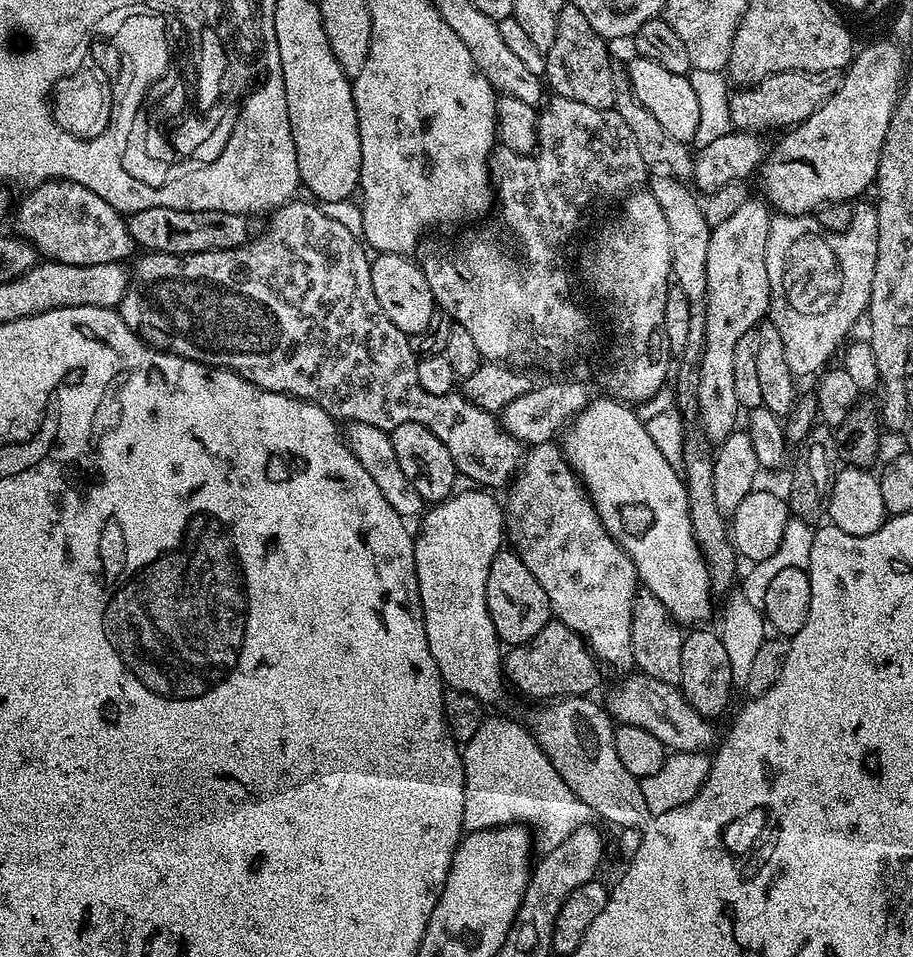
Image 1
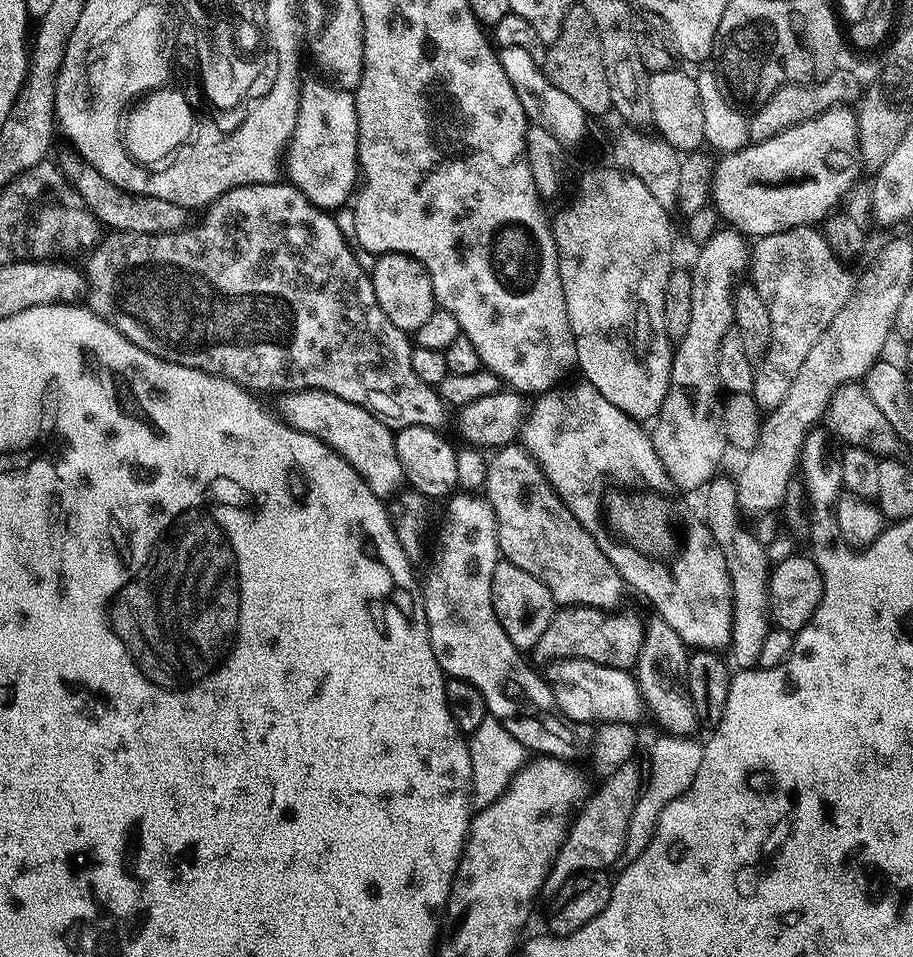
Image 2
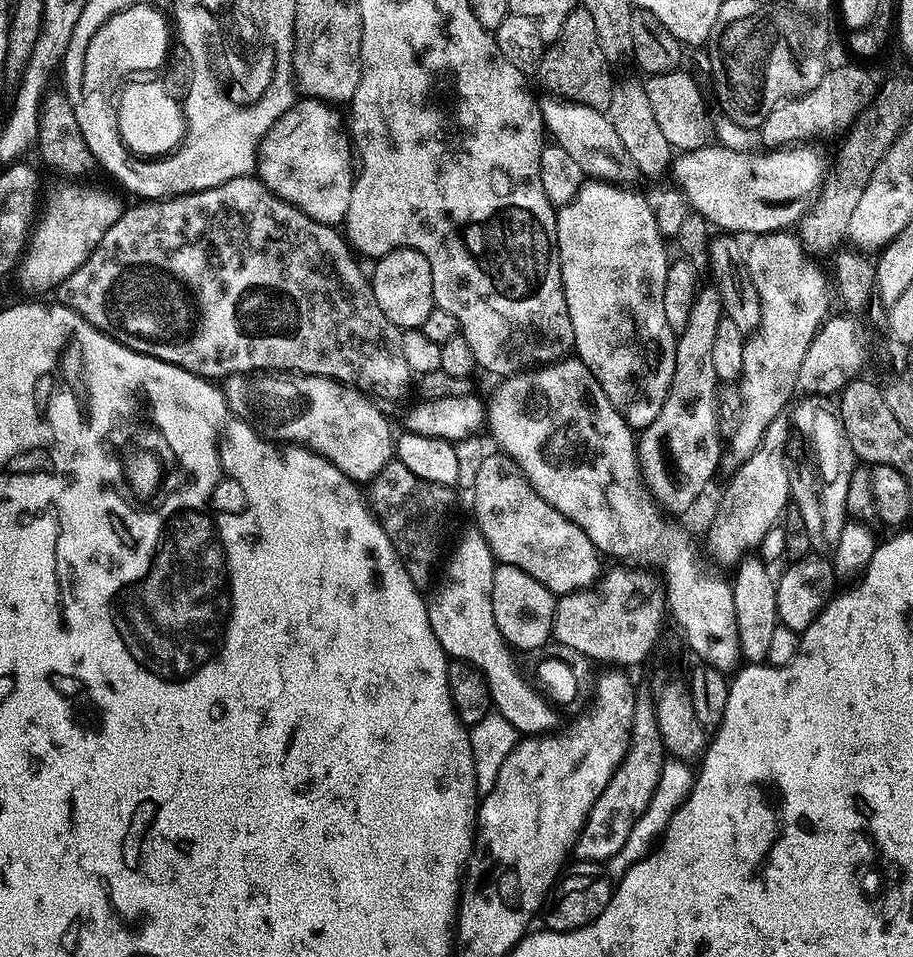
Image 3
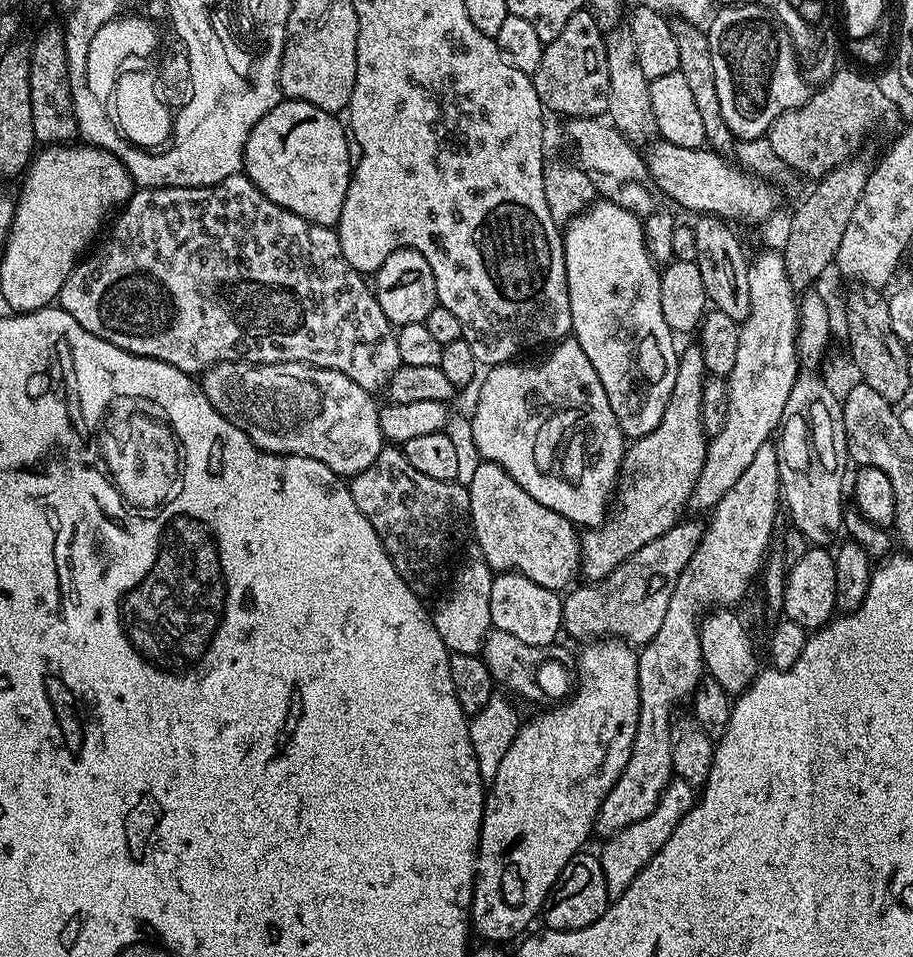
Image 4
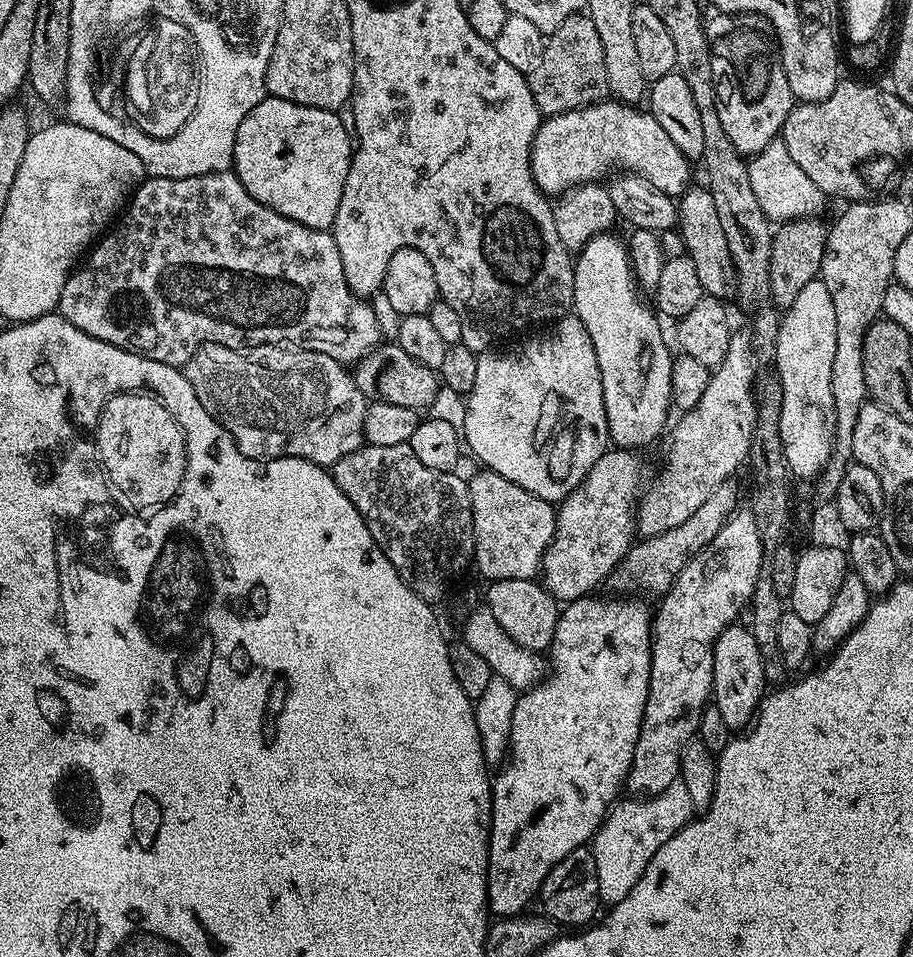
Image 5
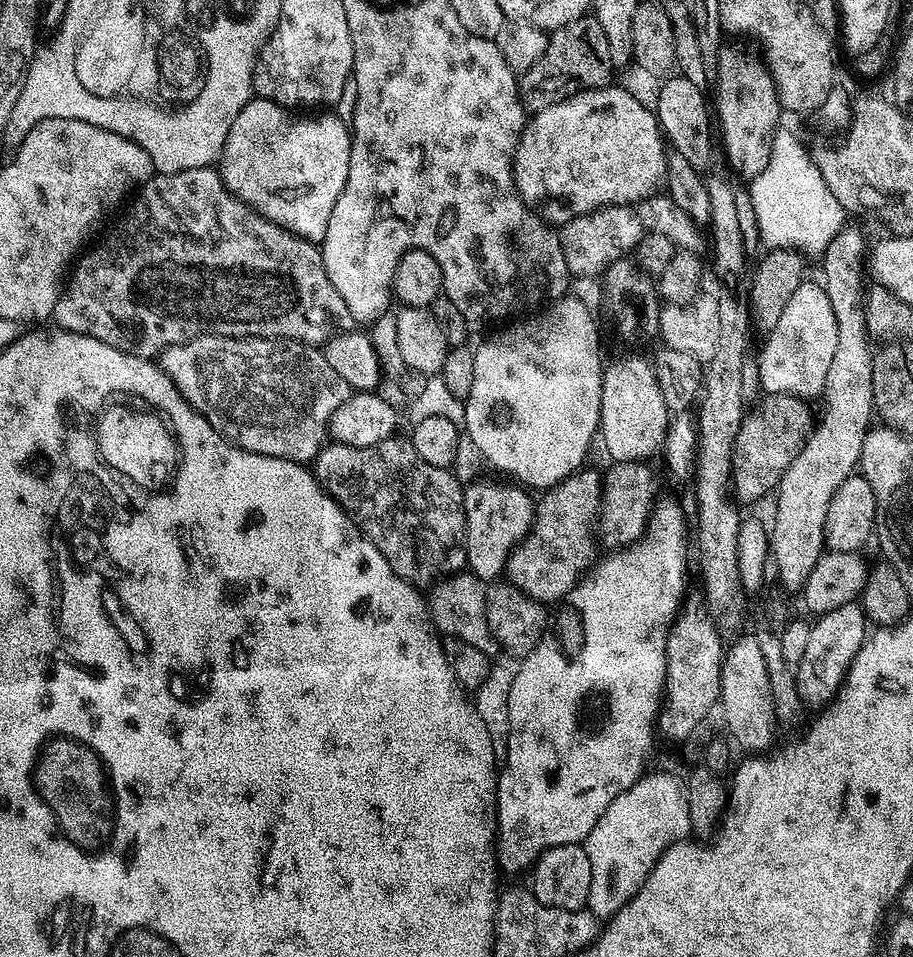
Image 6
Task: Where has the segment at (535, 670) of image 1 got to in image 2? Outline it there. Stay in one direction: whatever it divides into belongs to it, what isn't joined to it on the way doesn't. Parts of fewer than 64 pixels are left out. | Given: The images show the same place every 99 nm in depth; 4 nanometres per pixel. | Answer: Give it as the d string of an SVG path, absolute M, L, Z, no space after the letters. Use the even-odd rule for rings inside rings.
M561 607L550 618L550 626L546 626L542 638L538 638L530 650L531 663L547 666L557 660L589 660L611 668L635 669L644 636L641 617L612 615L598 608Z

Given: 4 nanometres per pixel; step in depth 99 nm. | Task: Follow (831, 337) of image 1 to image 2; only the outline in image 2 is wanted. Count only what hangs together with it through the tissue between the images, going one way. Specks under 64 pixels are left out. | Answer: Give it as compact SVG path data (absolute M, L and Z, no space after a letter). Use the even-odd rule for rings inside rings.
M812 226L791 228L775 232L769 236L761 236L750 248L750 277L751 283L760 293L762 302L766 302L766 310L770 310L770 334L772 341L768 347L767 358L759 365L756 372L756 385L752 387L751 395L756 397L756 403L761 409L777 408L786 398L786 390L790 390L790 382L794 382L802 362L806 362L806 354L814 347L814 342L822 338L822 330L834 322L834 314L846 306L852 297L852 289L856 287L857 277L852 276L848 268L844 268L845 261L837 256L826 242L823 231Z

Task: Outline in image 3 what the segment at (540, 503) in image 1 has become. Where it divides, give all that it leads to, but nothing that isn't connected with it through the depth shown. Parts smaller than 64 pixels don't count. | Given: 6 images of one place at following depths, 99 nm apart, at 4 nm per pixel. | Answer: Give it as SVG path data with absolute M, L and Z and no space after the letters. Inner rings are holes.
M497 450L493 456L486 458L486 463L478 473L478 482L470 492L471 495L476 495L475 525L483 533L499 563L518 566L518 570L526 570L530 578L538 578L538 582L542 582L542 586L549 588L557 597L568 592L591 589L601 579L601 553L597 552L590 538L586 538L580 527L570 522L570 518L566 518L558 510L554 510L550 502L546 502L546 498L535 489L513 456L505 456L503 451Z

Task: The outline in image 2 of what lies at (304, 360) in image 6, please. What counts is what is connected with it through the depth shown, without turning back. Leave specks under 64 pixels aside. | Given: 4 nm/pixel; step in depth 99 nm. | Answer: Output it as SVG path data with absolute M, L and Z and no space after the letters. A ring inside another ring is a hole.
M285 392L279 400L278 412L284 422L299 432L318 438L323 444L330 445L342 458L346 458L368 483L370 490L374 490L377 498L391 501L405 487L393 429L381 422L374 413L329 392Z

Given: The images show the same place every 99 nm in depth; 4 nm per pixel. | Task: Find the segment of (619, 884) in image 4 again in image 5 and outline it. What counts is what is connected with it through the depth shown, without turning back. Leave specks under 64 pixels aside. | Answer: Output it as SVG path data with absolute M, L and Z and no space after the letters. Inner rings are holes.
M679 782L671 784L658 796L628 799L632 800L621 799L609 811L590 841L590 851L598 874L598 894L604 906L622 902L622 898L634 890L638 878L642 878L650 858L654 858L661 846L674 838L674 834L682 830L694 816L690 793Z

